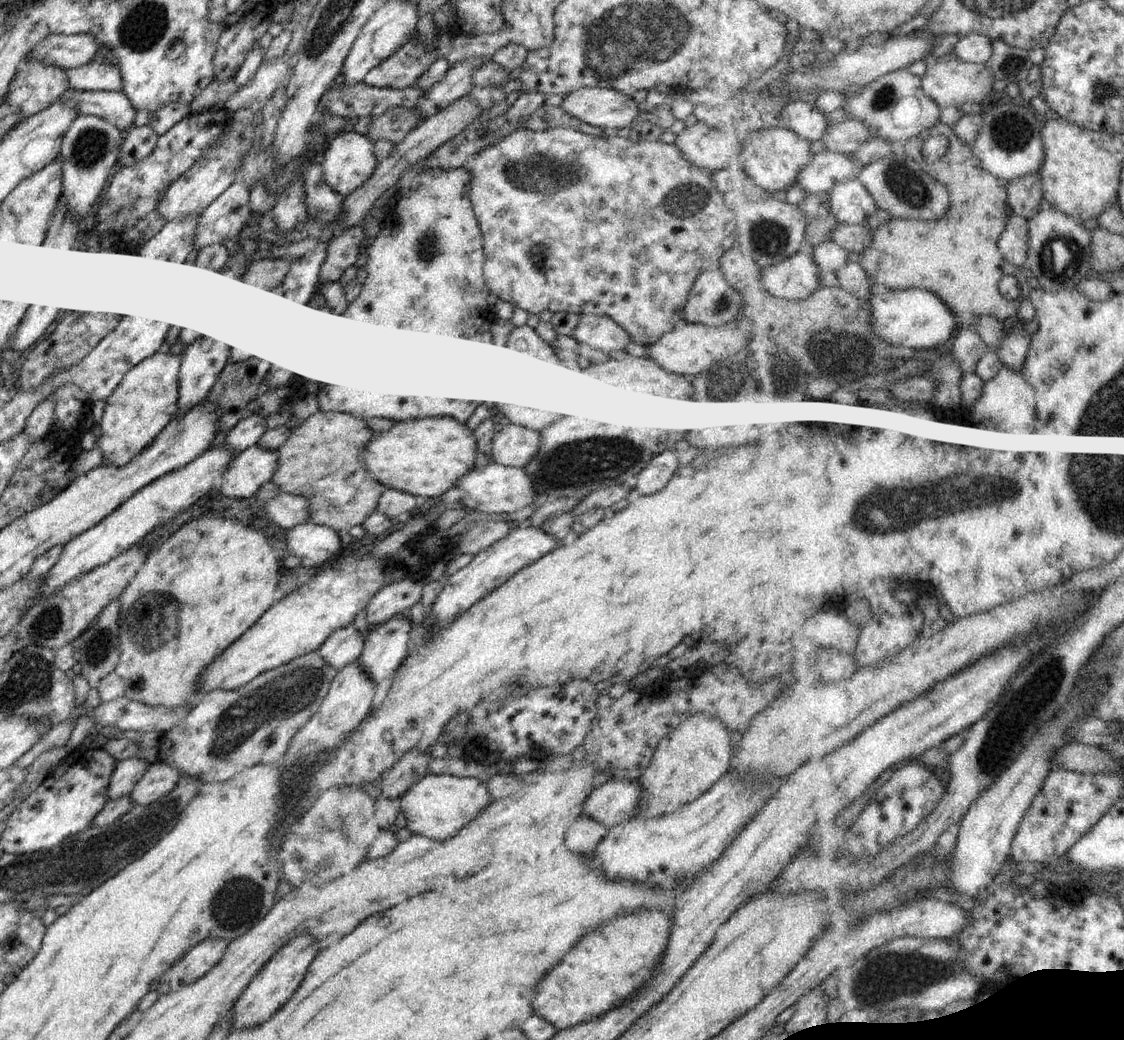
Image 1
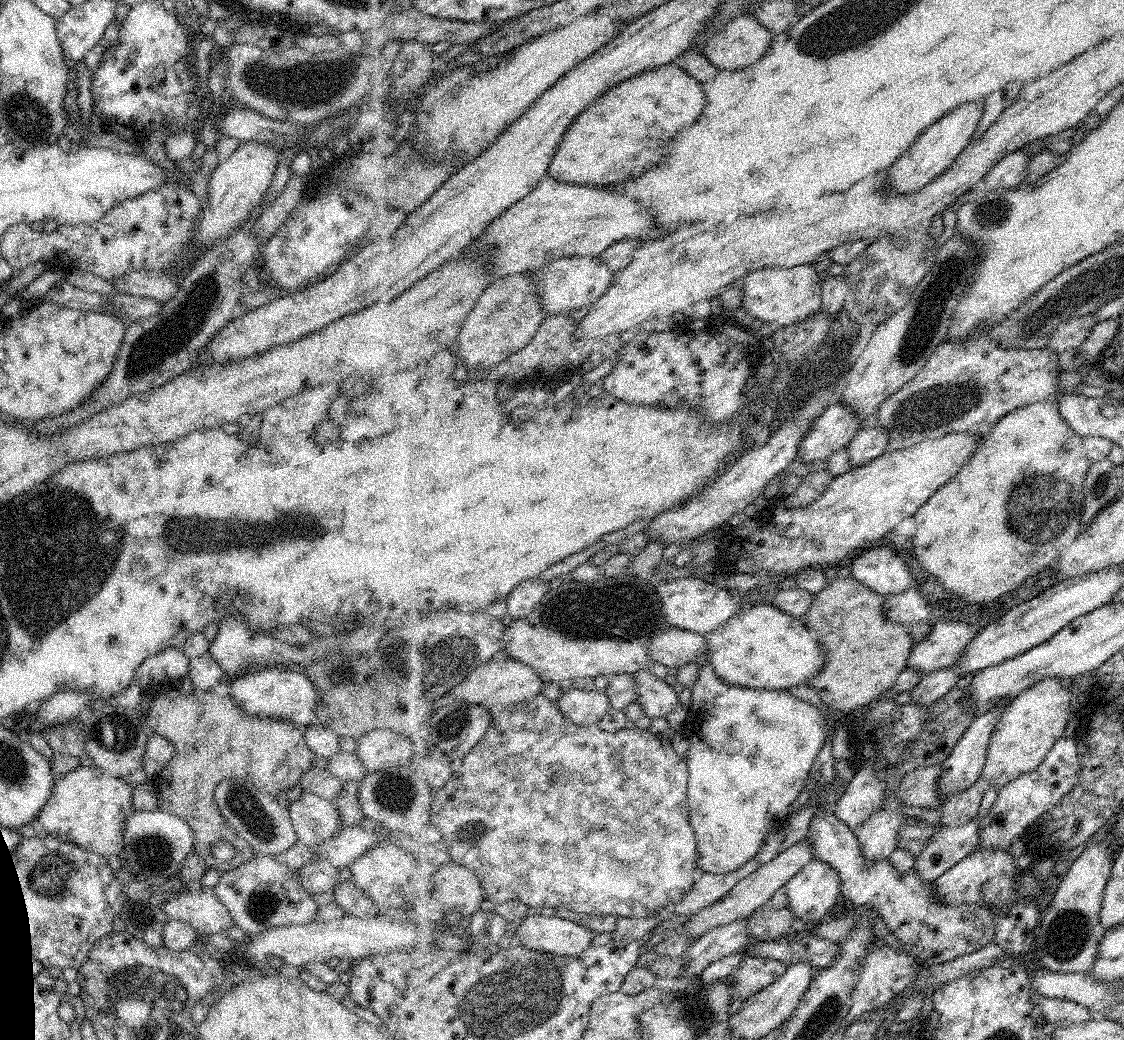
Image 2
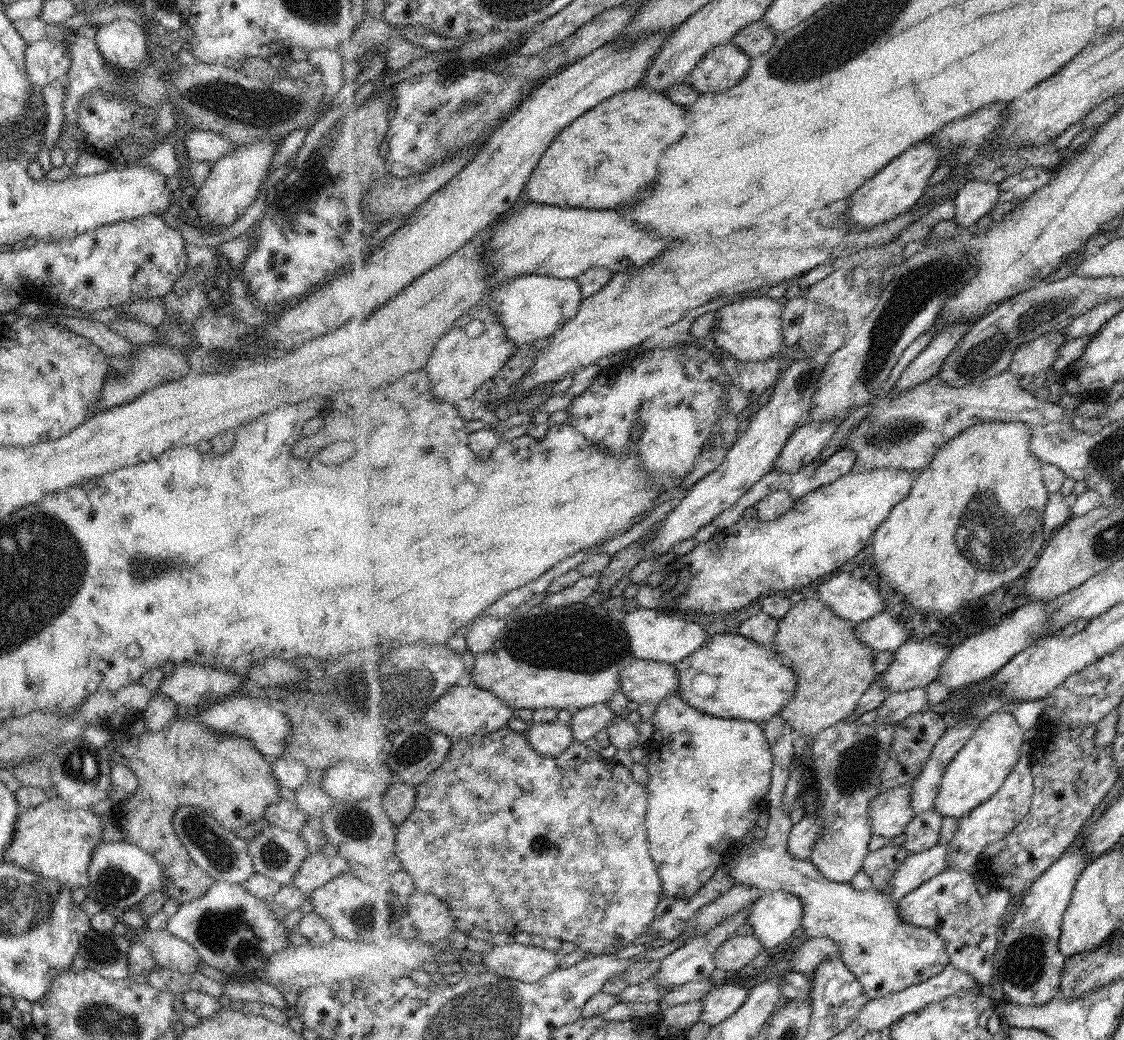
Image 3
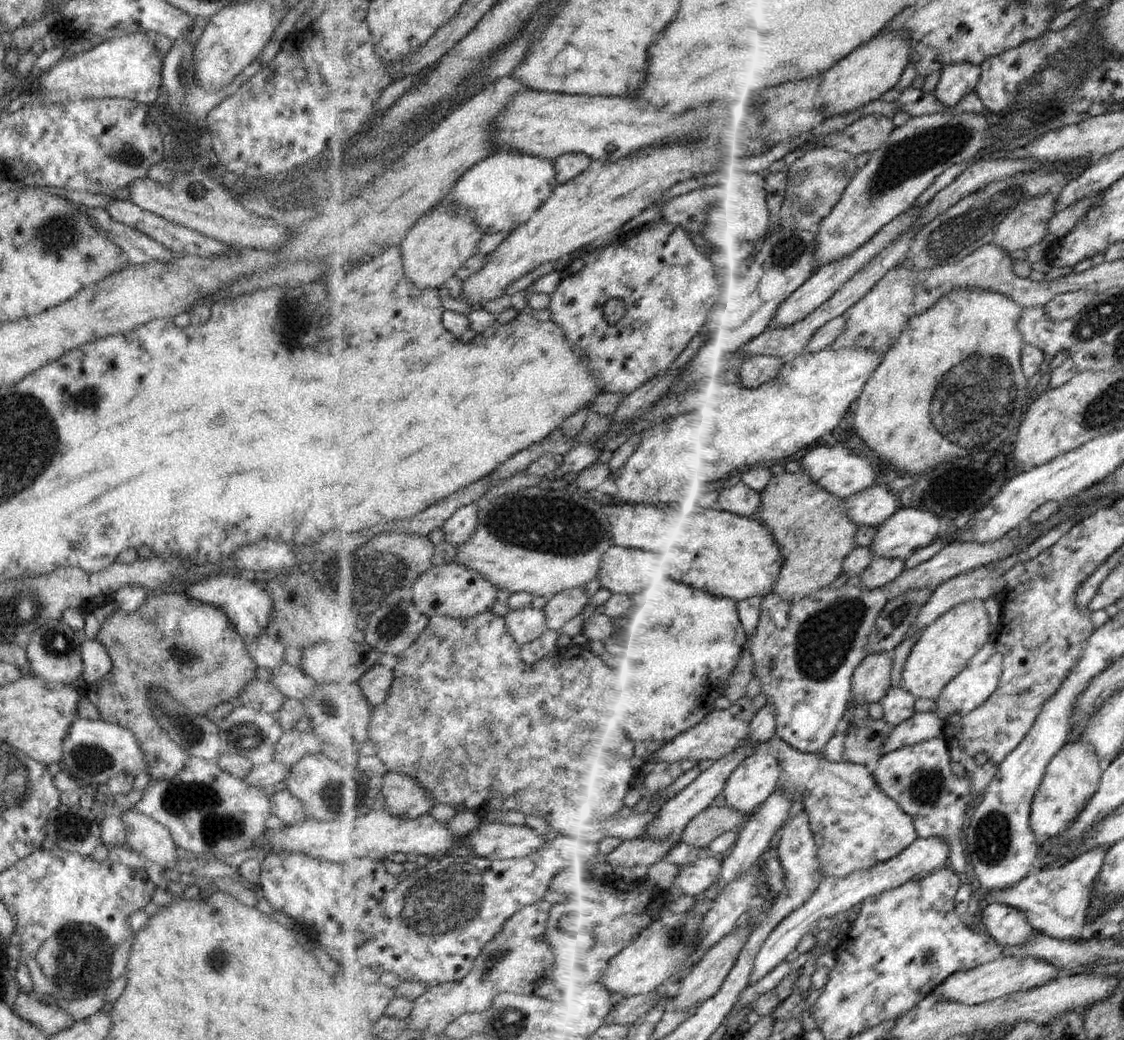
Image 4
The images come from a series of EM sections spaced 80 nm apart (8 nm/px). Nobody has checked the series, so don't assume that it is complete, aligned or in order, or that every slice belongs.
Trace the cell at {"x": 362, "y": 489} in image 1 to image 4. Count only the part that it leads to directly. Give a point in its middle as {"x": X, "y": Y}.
{"x": 815, "y": 535}

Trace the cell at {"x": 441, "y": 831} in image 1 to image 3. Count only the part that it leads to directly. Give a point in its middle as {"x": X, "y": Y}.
{"x": 749, "y": 330}

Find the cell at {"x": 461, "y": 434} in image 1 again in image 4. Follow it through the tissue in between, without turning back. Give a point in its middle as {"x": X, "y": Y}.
{"x": 737, "y": 557}

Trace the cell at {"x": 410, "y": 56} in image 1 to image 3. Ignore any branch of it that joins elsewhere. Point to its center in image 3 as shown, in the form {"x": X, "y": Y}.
{"x": 720, "y": 1004}

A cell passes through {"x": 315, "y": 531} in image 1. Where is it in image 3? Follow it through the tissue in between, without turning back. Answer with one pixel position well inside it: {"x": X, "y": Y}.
{"x": 855, "y": 600}

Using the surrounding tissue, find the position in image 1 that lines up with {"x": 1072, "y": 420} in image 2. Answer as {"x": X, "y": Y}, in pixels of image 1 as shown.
{"x": 134, "y": 707}

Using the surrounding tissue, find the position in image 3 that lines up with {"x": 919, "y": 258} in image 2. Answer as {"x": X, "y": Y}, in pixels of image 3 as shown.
{"x": 875, "y": 285}

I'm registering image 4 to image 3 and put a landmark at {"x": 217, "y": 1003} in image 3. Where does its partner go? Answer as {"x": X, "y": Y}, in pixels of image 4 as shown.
{"x": 183, "y": 880}

